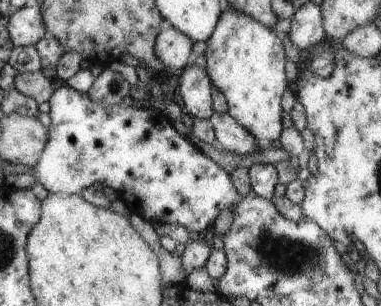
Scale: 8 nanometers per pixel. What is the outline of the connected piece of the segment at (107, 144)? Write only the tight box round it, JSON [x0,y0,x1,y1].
[31,83,241,237]

